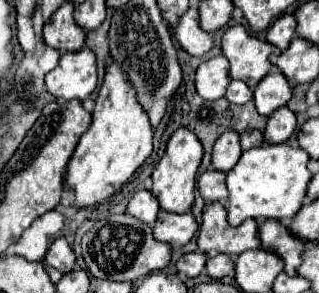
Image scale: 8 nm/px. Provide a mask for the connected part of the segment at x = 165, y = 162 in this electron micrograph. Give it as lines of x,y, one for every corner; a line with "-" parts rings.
178,128
176,132
172,132
166,144
166,152
152,172
152,182
154,182
152,194
156,196
162,210
176,212
176,214
190,210
196,194
196,172
198,172
200,160
202,160
202,144
196,138
196,134
190,132
188,128

